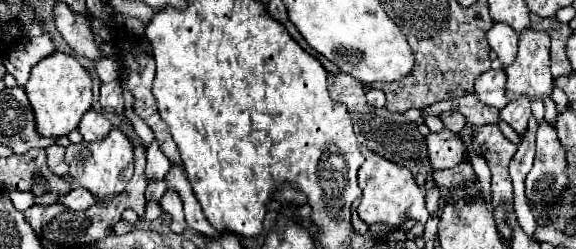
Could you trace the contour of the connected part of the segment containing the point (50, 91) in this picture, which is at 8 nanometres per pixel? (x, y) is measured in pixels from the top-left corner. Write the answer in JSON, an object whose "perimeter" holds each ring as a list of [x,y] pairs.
{"perimeter":[[[52,53],[32,67],[32,75],[26,83],[26,95],[36,115],[36,127],[40,135],[62,137],[78,127],[82,115],[92,107],[92,77],[72,55]]]}

